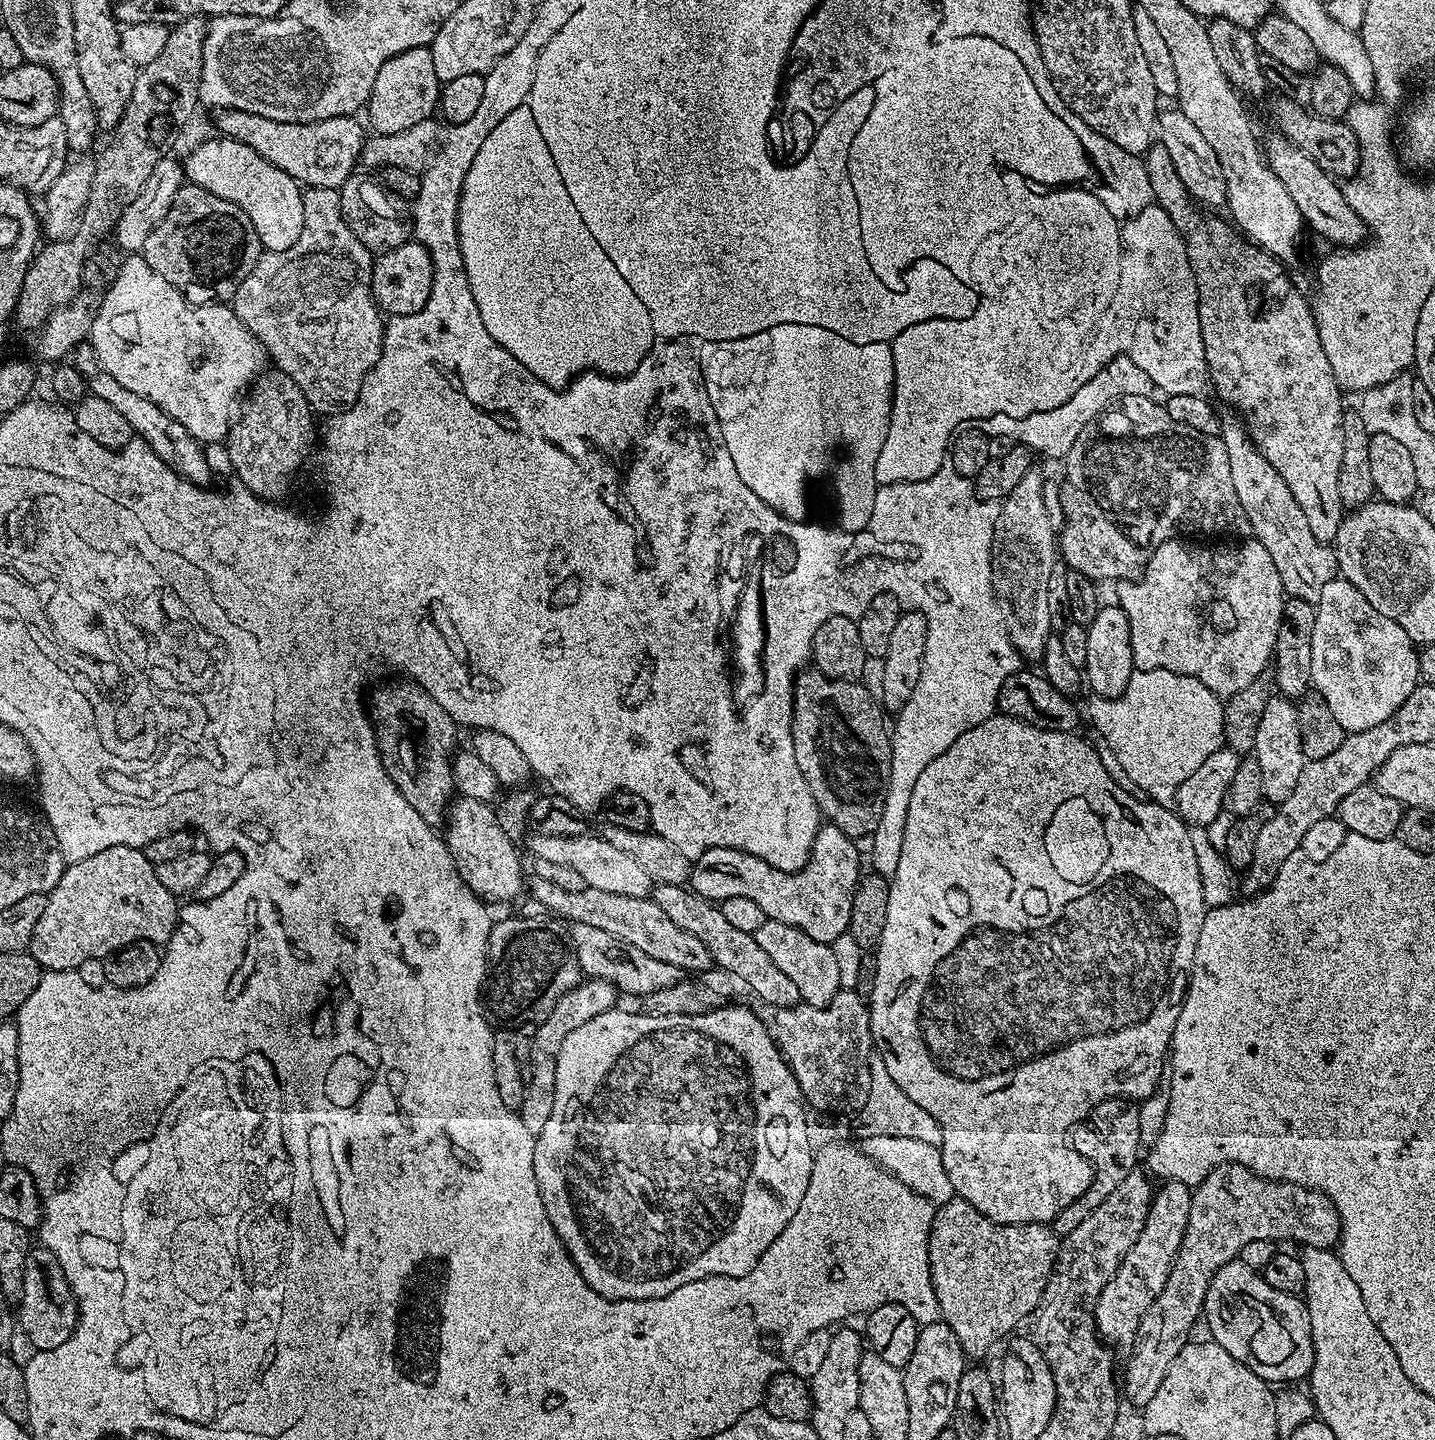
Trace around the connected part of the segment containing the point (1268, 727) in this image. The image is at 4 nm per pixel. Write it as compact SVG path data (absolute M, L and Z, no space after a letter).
M1274 694L1270 702L1266 702L1266 710L1258 721L1258 738L1256 739L1255 758L1258 766L1262 766L1262 794L1269 804L1281 804L1290 798L1294 785L1298 782L1298 774L1302 774L1306 763L1302 754L1302 738L1298 726L1298 704L1295 699Z

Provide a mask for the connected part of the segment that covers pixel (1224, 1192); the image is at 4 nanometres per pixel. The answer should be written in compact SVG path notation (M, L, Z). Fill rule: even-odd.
M1220 1164L1214 1170L1210 1170L1210 1174L1206 1174L1206 1178L1201 1184L1192 1188L1192 1201L1190 1202L1190 1222L1186 1222L1186 1234L1181 1240L1181 1246L1173 1258L1173 1264L1170 1266L1169 1277L1166 1278L1166 1284L1162 1287L1162 1292L1155 1298L1153 1304L1145 1312L1145 1316L1141 1320L1141 1324L1137 1328L1136 1336L1128 1353L1128 1365L1125 1366L1124 1372L1122 1368L1122 1396L1125 1401L1133 1404L1136 1408L1144 1409L1150 1402L1150 1398L1154 1398L1154 1394L1158 1394L1158 1386L1162 1386L1162 1378L1166 1378L1166 1370L1170 1370L1170 1362L1174 1362L1174 1358L1178 1358L1178 1354L1184 1349L1184 1345L1189 1343L1192 1327L1195 1326L1196 1320L1201 1319L1204 1311L1204 1299L1206 1298L1206 1290L1210 1286L1210 1278L1214 1278L1214 1274L1222 1266L1226 1266L1231 1260L1239 1257L1242 1246L1247 1246L1249 1242L1258 1242L1259 1240L1271 1240L1273 1242L1291 1242L1295 1236L1340 1236L1340 1215L1336 1207L1330 1202L1330 1198L1322 1192L1315 1192L1313 1188L1303 1188L1297 1184L1287 1184L1281 1180L1267 1180L1265 1176L1254 1174L1246 1166L1241 1164Z

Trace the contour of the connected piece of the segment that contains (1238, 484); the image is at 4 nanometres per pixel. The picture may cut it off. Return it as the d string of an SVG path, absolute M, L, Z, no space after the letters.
M1224 418L1221 422L1219 437L1230 454L1230 475L1234 482L1234 490L1238 490L1238 502L1242 506L1244 517L1248 519L1252 527L1251 535L1262 546L1266 546L1266 551L1270 553L1270 558L1274 562L1274 570L1278 570L1278 578L1282 578L1285 593L1289 597L1316 602L1326 582L1338 576L1335 551L1327 543L1314 538L1306 515L1302 514L1302 509L1294 500L1290 488L1286 486L1282 475L1278 474L1274 466L1256 448L1253 437L1245 425L1243 428L1238 421Z

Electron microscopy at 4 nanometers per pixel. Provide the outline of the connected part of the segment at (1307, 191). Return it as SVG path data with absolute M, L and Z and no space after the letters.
M1273 134L1262 144L1264 158L1267 160L1270 170L1278 174L1282 181L1282 186L1290 193L1290 198L1298 206L1302 214L1305 225L1309 229L1313 228L1324 240L1329 240L1332 246L1339 246L1341 249L1355 248L1365 243L1366 227L1362 218L1355 212L1353 206L1344 197L1344 189L1338 183L1337 177L1332 176L1314 158L1310 158L1298 146L1294 146L1292 140L1285 136Z

